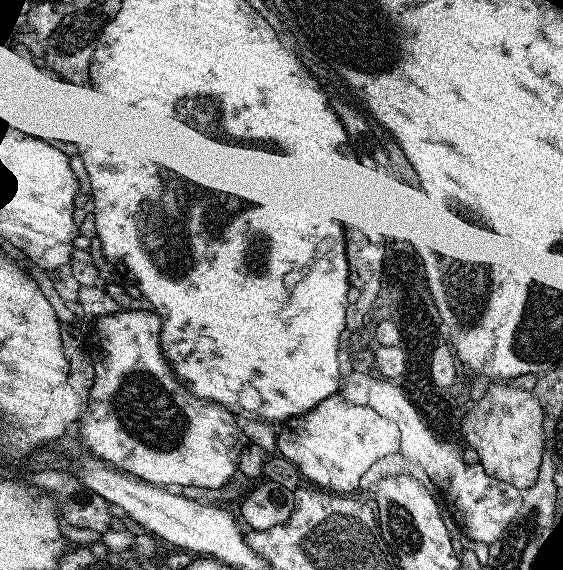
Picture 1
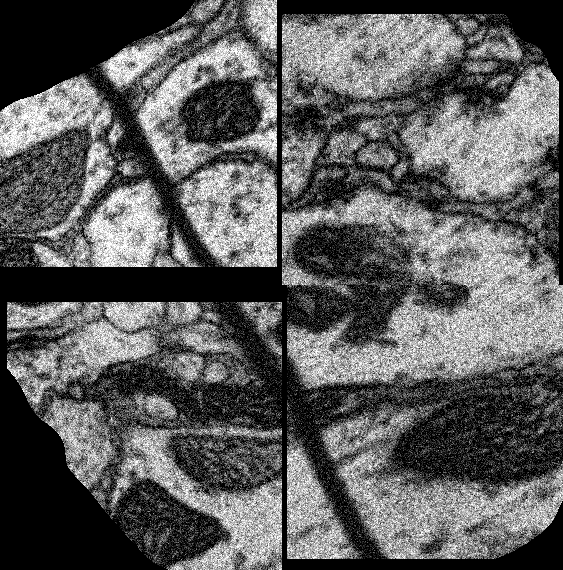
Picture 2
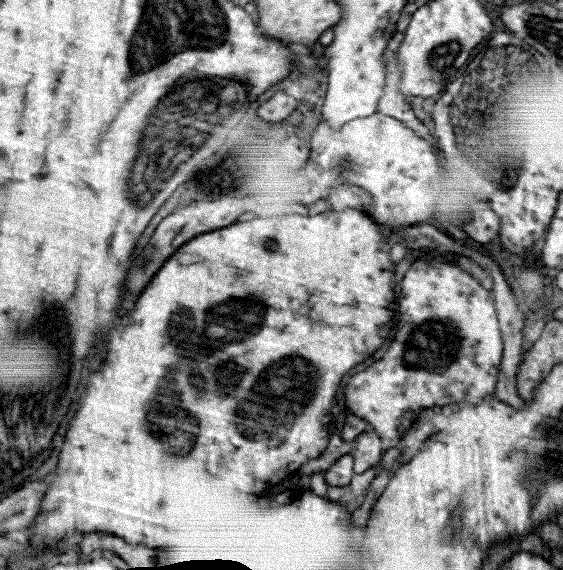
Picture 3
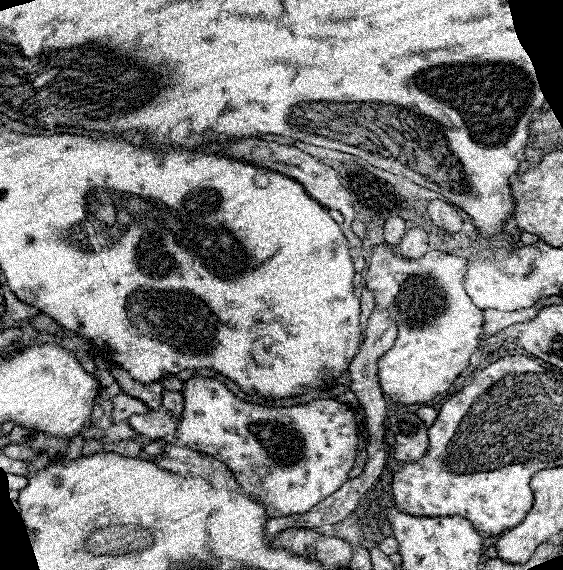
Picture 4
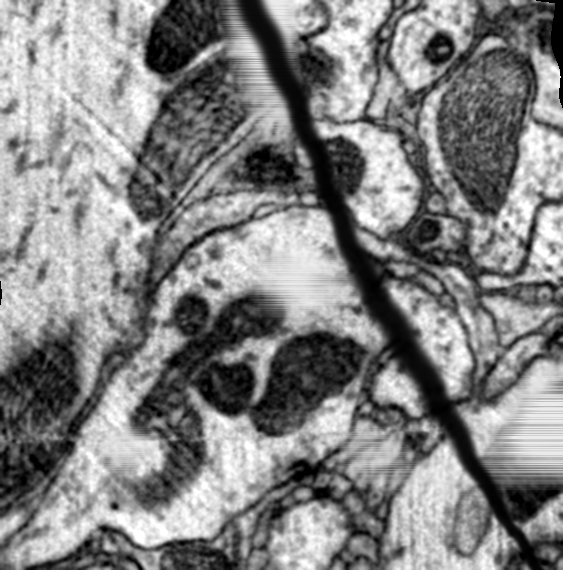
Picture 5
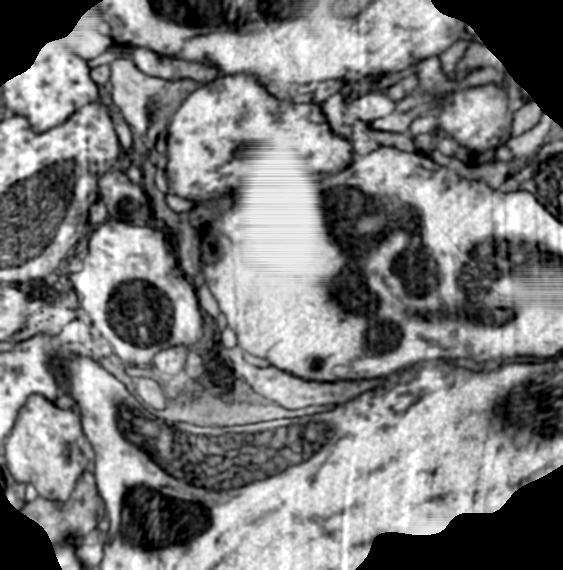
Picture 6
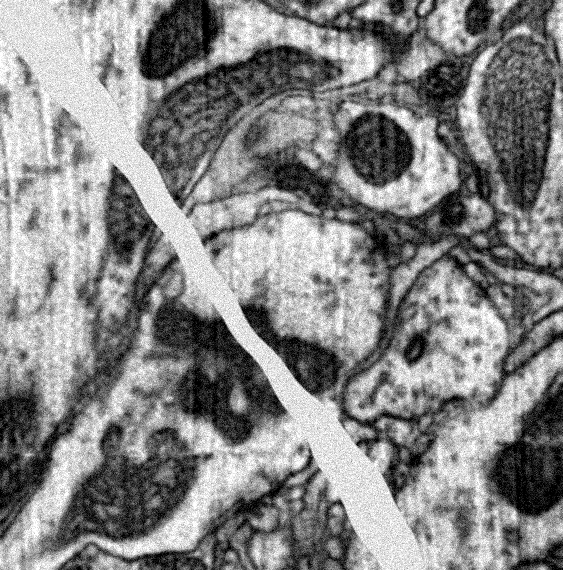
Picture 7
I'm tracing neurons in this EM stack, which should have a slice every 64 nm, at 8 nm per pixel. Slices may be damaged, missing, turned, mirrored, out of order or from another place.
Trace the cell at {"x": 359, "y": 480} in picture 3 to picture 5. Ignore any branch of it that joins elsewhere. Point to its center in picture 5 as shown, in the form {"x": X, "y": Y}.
{"x": 378, "y": 487}

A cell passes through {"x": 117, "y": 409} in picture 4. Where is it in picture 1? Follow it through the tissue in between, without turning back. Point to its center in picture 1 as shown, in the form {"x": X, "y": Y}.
{"x": 84, "y": 272}

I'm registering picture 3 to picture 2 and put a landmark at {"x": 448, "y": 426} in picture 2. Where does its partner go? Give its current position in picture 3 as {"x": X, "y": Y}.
{"x": 57, "y": 344}

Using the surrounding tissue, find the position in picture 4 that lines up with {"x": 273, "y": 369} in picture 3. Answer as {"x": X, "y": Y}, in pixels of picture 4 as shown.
{"x": 191, "y": 302}

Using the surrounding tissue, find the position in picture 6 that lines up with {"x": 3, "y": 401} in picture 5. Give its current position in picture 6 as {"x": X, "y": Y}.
{"x": 558, "y": 430}

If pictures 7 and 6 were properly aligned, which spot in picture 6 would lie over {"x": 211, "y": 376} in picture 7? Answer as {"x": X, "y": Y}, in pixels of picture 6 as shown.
{"x": 397, "y": 278}

